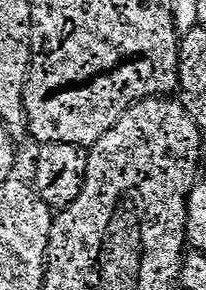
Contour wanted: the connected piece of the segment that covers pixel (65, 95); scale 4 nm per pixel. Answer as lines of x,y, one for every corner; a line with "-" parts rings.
150,50
135,56
117,58
117,62
113,62
113,66
105,66
105,70
77,70
77,62
73,62
73,58
65,58
65,68
61,68
61,84
45,84
45,96
37,96
35,102
39,102
39,106
35,110
31,104
25,104
27,102
27,84
31,84
29,82
31,73
28,72
23,76
23,88
19,102
24,117
27,119
29,132
40,145
65,143
91,148
118,123
118,120
134,103
147,98
174,95
179,88
178,61
179,56
176,51
165,53

